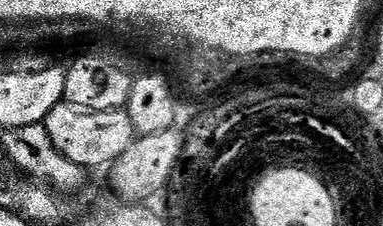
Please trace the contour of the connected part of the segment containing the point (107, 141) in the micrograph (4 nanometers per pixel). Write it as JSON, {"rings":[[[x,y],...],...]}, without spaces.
{"rings":[[[61,101],[42,123],[49,132],[49,140],[53,140],[53,148],[61,152],[65,160],[73,160],[73,164],[91,172],[98,166],[110,167],[130,145],[134,144],[137,137],[133,120],[127,115],[126,109],[93,112],[78,110],[75,106],[68,106],[66,101]]]}

